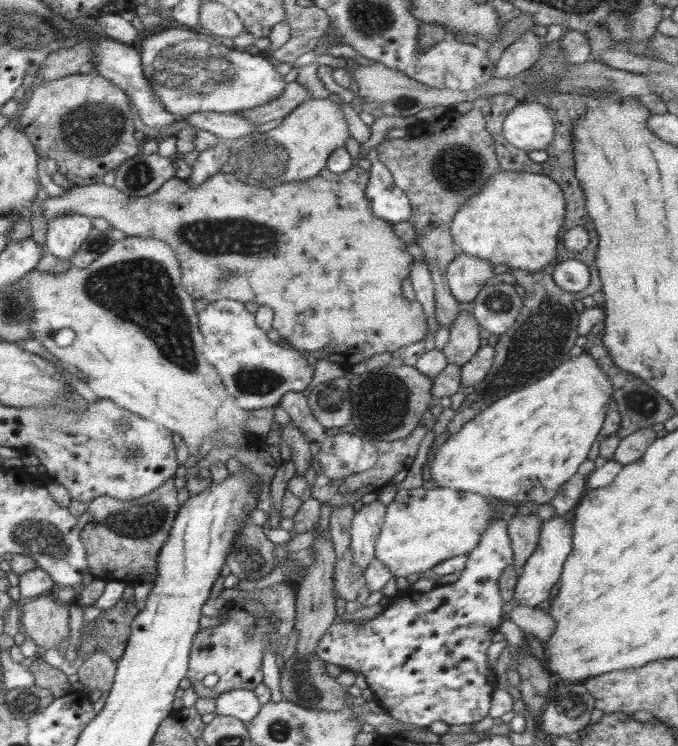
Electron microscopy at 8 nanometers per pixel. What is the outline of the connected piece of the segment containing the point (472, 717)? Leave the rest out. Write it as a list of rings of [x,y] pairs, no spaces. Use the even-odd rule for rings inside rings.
[[[492,519],[488,523],[488,527],[482,533],[478,545],[467,554],[465,568],[461,571],[461,575],[456,582],[447,585],[438,585],[430,590],[430,592],[416,592],[412,590],[398,592],[399,594],[390,598],[391,603],[376,618],[366,621],[362,629],[358,629],[354,622],[345,621],[338,625],[332,624],[331,628],[320,639],[320,642],[318,642],[319,646],[315,653],[317,658],[320,658],[325,664],[338,664],[346,671],[352,671],[355,674],[362,673],[370,690],[374,694],[374,700],[377,701],[380,708],[388,713],[389,716],[402,723],[428,728],[433,722],[440,721],[451,726],[453,730],[457,730],[484,719],[491,707],[492,692],[497,688],[496,673],[488,665],[487,651],[493,644],[492,637],[499,632],[499,628],[503,622],[502,617],[504,615],[503,609],[505,604],[499,592],[499,578],[506,566],[514,565],[514,551],[512,551],[510,537],[508,537],[507,523],[508,521],[506,519]]]

